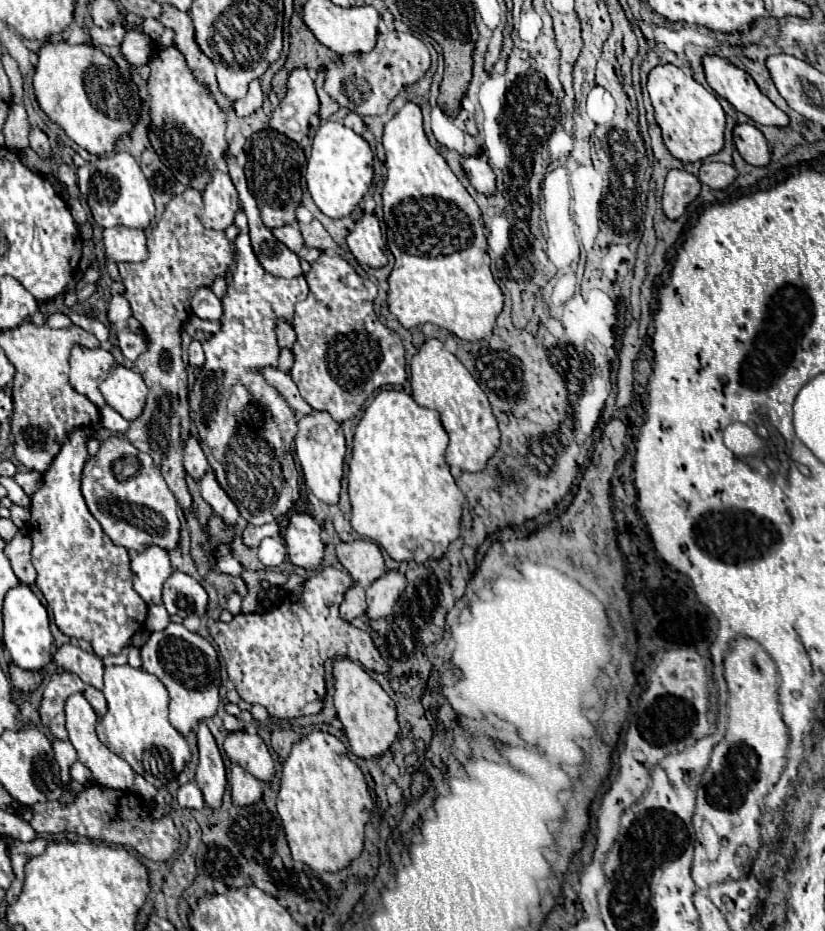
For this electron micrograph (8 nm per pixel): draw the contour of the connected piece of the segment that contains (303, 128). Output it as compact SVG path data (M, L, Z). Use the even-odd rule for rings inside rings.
M295 69L287 81L287 95L273 111L269 127L301 143L309 133L309 119L319 113L315 81L307 69Z

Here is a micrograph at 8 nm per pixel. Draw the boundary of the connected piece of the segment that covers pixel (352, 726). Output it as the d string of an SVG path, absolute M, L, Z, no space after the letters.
M335 659L333 675L335 675L335 709L339 721L343 723L353 755L361 759L375 759L383 755L399 733L395 701L381 689L381 685L375 679L371 679L365 673L365 669L359 663L353 663L349 659Z

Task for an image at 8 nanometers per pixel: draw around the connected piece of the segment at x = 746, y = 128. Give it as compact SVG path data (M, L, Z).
M737 125L733 129L735 147L739 155L755 167L767 167L771 161L771 151L763 133L753 125Z

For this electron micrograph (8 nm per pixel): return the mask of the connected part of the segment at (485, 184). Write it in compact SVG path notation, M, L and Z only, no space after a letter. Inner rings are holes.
M465 157L463 159L463 169L471 181L471 185L475 187L475 191L491 197L497 191L495 185L495 173L489 167L485 157Z

